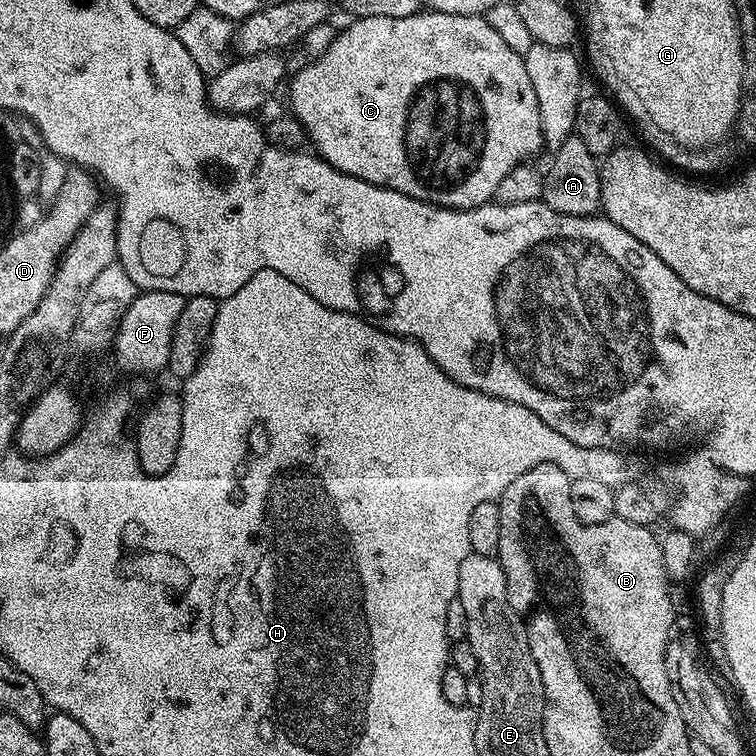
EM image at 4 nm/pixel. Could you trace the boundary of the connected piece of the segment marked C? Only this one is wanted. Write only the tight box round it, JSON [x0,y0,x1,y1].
[288,10,545,208]

